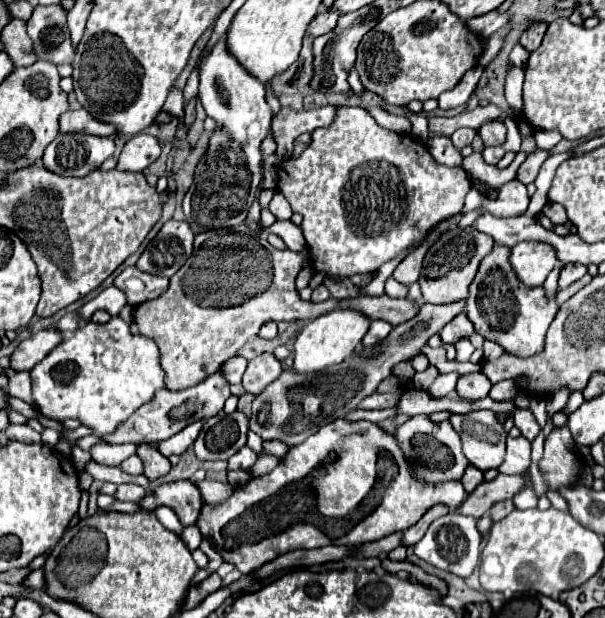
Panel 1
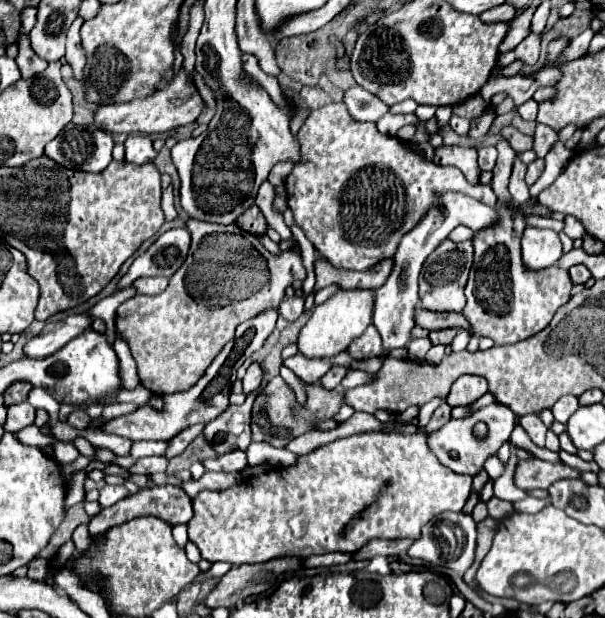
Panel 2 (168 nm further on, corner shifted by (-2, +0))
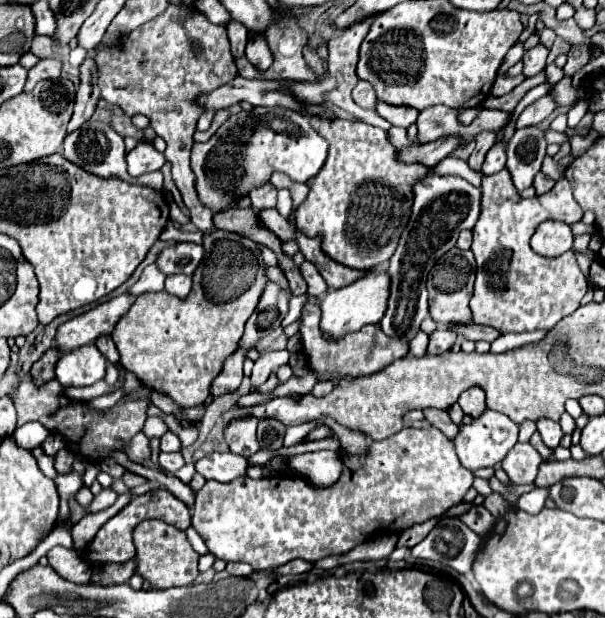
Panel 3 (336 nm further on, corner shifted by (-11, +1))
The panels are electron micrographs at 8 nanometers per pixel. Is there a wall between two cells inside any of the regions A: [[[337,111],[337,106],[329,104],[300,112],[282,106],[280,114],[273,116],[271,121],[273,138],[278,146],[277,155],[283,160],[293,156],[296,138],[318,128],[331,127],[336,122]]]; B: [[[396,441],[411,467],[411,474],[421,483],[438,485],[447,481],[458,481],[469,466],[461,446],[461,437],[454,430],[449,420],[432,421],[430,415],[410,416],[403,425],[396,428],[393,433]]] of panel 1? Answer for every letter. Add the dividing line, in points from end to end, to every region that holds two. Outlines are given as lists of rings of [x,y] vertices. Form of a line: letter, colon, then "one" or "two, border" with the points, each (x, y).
A: one
B: one

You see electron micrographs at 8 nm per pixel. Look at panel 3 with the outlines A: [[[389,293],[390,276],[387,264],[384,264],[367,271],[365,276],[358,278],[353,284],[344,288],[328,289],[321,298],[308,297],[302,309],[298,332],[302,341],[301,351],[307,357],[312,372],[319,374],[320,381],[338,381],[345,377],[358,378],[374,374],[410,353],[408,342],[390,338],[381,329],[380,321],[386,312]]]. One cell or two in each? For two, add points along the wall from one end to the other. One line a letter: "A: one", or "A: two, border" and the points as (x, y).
A: two, border (319, 298), (318, 327), (327, 338), (338, 338), (357, 331), (368, 323), (379, 323)

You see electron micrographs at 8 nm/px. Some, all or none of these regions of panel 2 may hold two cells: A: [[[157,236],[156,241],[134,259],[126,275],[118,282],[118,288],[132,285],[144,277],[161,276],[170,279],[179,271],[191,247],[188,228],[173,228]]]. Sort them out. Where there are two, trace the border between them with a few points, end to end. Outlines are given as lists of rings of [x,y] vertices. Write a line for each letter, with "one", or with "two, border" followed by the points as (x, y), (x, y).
A: one

